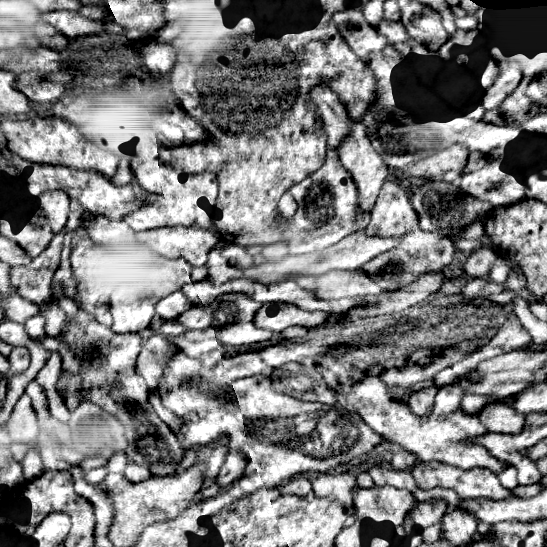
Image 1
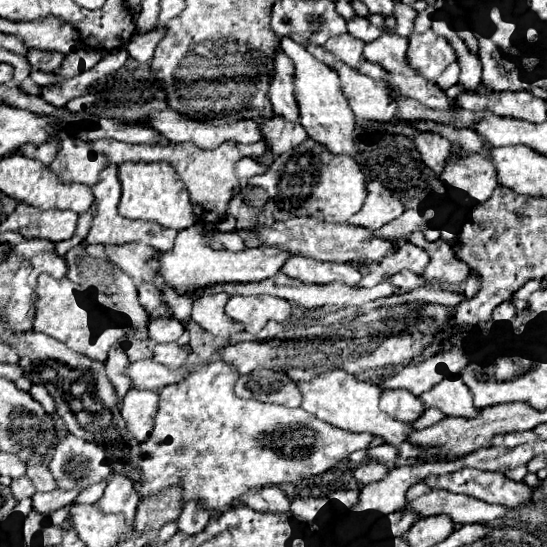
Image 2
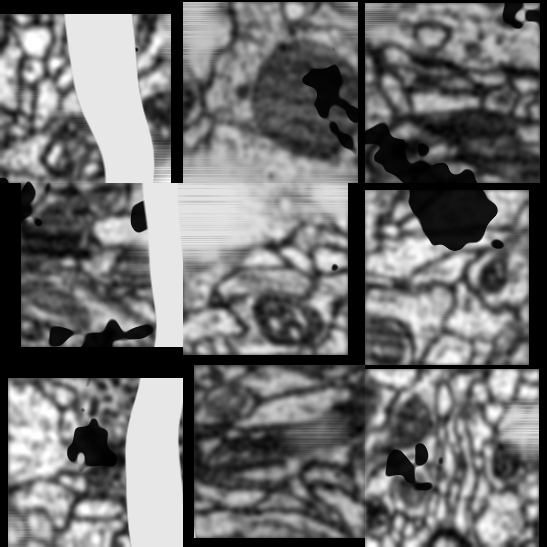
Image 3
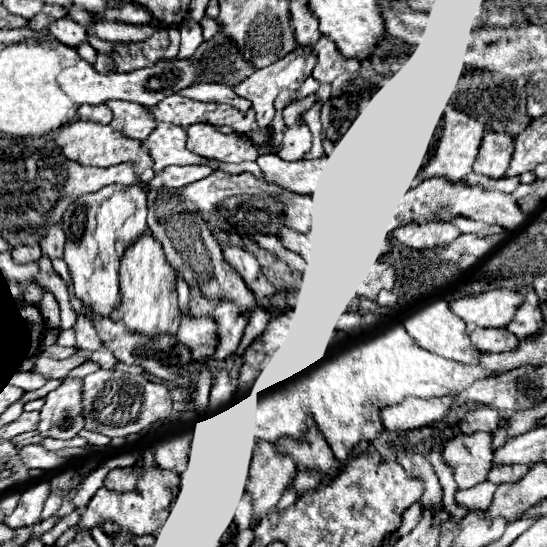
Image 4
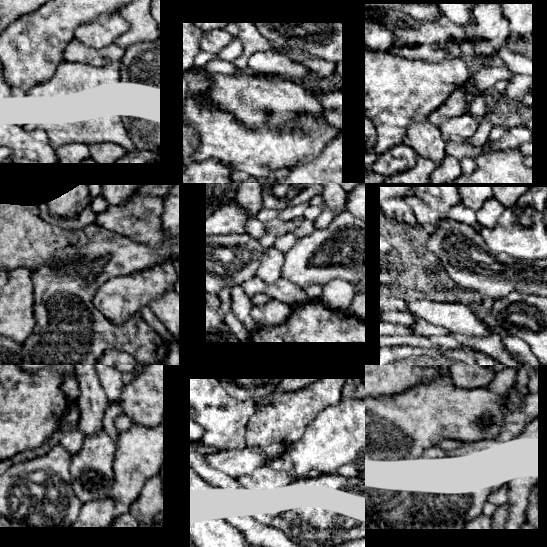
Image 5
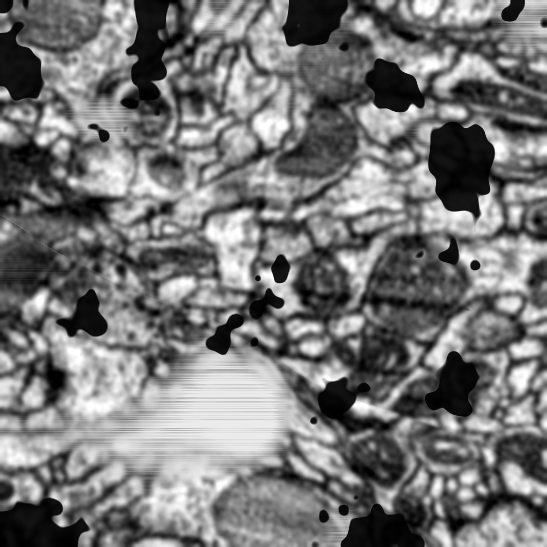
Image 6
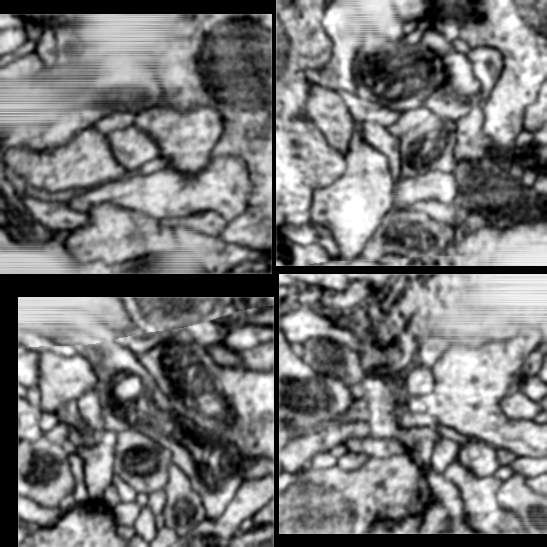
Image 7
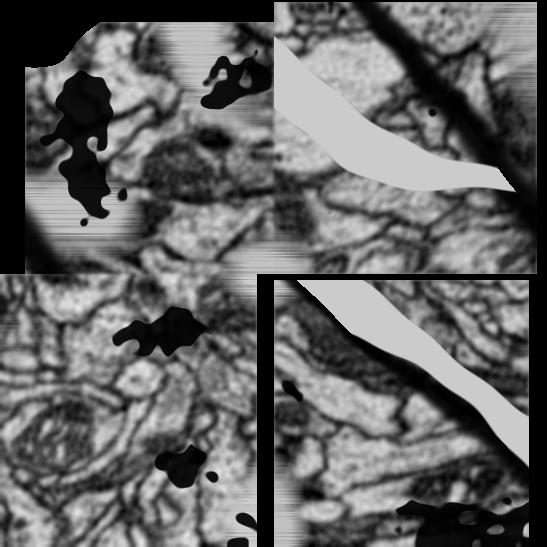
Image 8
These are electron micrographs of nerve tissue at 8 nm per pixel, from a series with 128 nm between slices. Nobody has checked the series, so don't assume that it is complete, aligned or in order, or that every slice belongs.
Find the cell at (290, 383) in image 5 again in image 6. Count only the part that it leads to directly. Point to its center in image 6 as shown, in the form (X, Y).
(207, 136)

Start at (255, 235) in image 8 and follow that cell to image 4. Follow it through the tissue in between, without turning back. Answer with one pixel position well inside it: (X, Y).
(496, 152)

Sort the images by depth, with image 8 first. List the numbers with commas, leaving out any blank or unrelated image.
8, 4, 2, 1, 3, 7, 6, 5

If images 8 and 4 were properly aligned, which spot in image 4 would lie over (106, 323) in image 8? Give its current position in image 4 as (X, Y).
(137, 293)

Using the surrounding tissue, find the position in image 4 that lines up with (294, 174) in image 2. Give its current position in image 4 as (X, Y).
(336, 112)

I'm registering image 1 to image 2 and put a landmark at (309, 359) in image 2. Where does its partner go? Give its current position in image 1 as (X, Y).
(335, 356)

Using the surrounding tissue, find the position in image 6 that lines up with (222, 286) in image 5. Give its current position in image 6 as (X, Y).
(429, 469)

